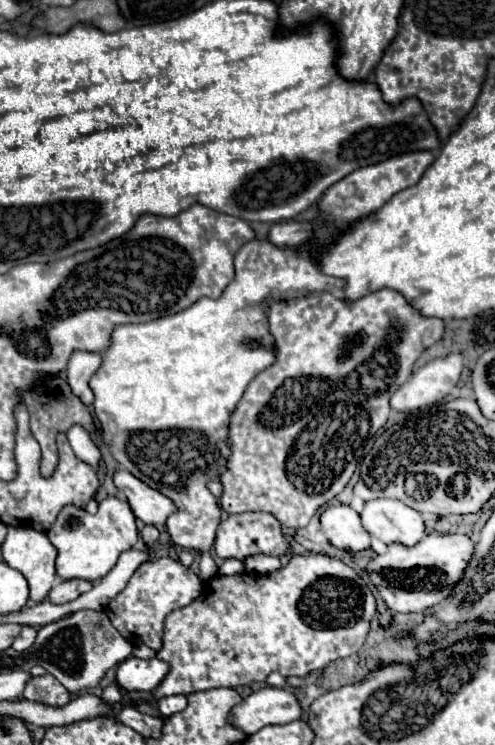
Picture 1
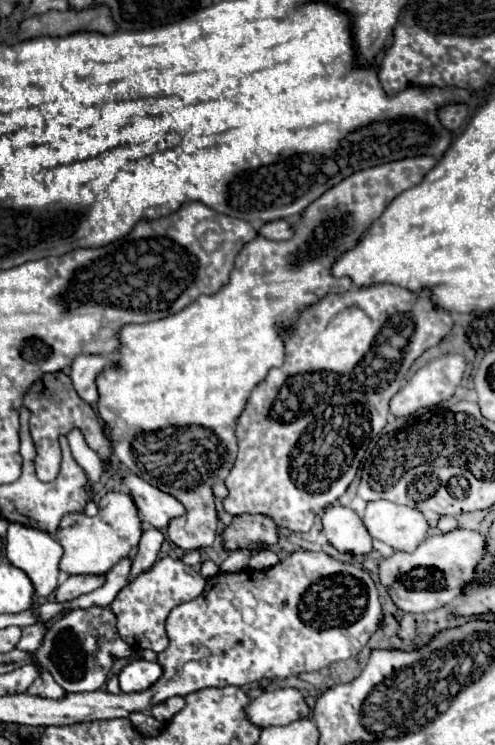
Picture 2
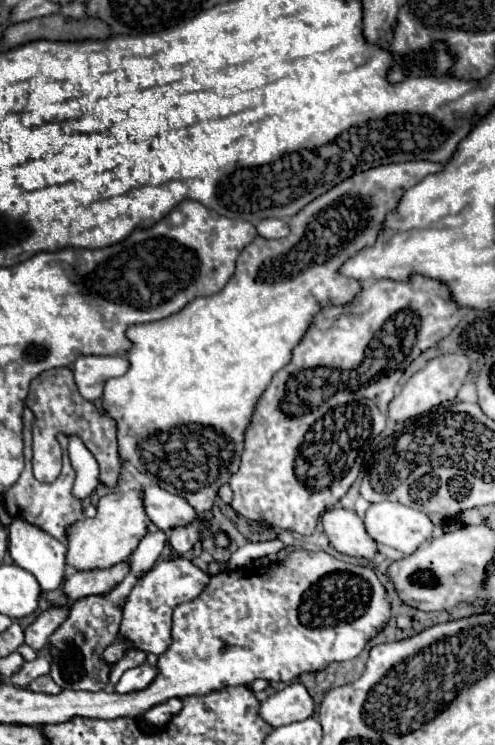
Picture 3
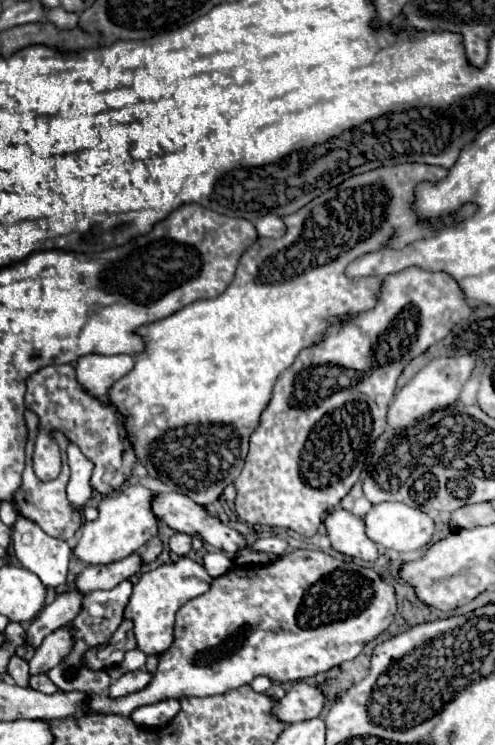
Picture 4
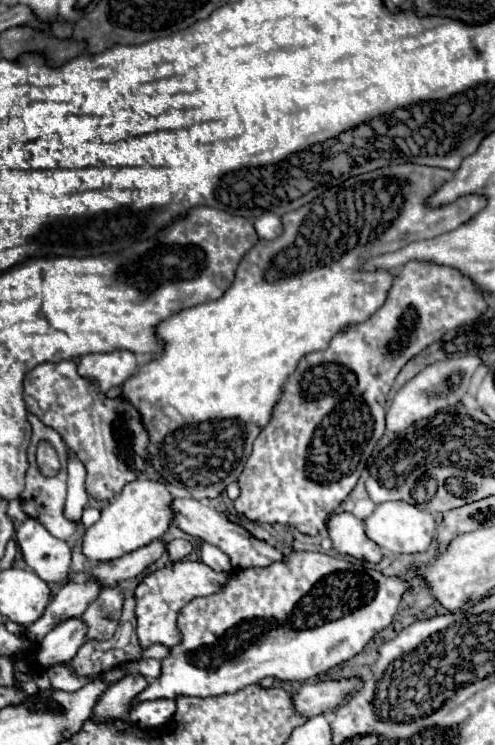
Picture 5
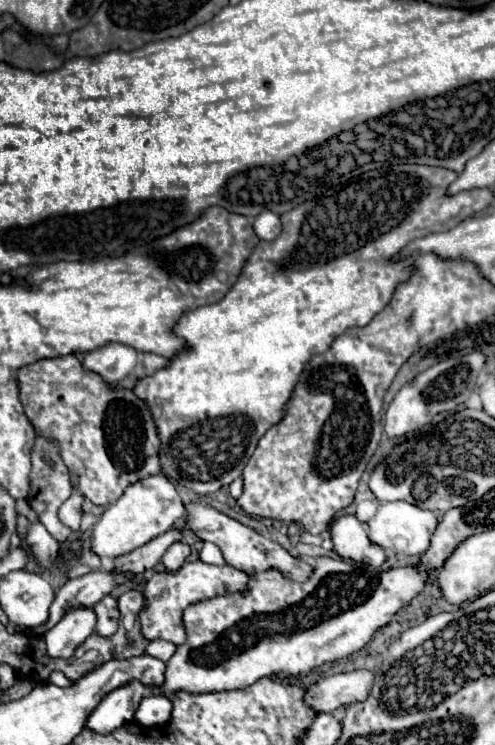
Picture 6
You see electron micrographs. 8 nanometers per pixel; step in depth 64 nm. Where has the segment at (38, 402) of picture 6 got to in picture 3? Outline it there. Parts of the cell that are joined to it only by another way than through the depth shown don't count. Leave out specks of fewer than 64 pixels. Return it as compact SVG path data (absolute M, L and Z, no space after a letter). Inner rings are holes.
M52 368L42 372L30 382L30 392L26 396L26 406L34 412L38 420L48 420L56 430L60 430L66 436L78 436L84 446L94 454L100 466L100 482L108 488L118 484L120 472L122 472L122 458L118 452L118 440L116 440L116 420L108 414L100 412L90 400L84 400L76 388L74 376L70 368Z

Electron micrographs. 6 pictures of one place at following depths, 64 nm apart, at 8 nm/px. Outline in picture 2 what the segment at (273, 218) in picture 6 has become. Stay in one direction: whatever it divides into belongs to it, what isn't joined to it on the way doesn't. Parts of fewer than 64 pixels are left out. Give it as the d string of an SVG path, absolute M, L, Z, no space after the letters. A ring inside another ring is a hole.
M272 220L262 224L258 234L268 240L288 240L292 236L292 226L288 224L288 220Z

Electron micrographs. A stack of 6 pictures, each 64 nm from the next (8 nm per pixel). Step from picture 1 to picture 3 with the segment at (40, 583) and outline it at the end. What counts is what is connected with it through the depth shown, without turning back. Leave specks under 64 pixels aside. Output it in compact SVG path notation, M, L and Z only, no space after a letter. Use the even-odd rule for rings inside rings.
M14 518L10 528L8 528L8 552L12 556L12 560L28 570L30 574L36 576L36 580L40 582L40 588L44 592L50 592L50 590L56 590L62 582L64 582L64 568L66 568L66 544L58 542L56 538L52 538L50 534L46 534L44 530L40 530L38 526L26 522L26 520L20 520L20 518Z

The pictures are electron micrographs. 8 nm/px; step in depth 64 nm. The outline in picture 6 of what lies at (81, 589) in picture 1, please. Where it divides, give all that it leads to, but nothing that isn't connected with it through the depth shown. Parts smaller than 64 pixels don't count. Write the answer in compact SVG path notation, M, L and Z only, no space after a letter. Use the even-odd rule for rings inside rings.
M184 524L174 526L168 532L156 536L154 540L150 540L148 544L144 544L144 546L140 546L140 548L136 548L136 550L120 556L120 558L116 558L116 570L118 572L128 572L128 574L134 574L134 576L144 574L146 570L152 570L160 562L162 554L166 552L166 548L170 544L182 542L184 530L186 530Z

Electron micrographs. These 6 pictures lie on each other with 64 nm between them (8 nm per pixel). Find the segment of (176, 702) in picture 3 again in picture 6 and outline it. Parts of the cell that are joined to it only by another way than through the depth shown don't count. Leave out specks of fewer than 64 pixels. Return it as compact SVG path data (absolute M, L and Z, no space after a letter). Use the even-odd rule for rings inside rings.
M152 694L140 702L134 718L142 726L154 728L154 726L164 726L168 722L170 712L172 712L172 702L162 694Z

